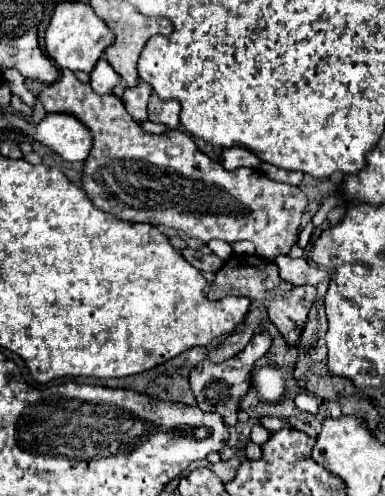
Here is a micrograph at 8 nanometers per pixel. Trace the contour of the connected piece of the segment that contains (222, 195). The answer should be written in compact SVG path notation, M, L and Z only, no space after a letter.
M62 71L58 81L48 85L40 95L40 103L46 113L68 113L76 117L90 133L92 133L92 149L82 169L82 189L88 199L102 211L134 223L150 223L164 225L172 229L184 231L188 237L202 239L208 243L210 239L222 239L226 243L236 241L252 241L256 245L256 253L266 259L276 259L278 255L286 255L290 247L296 243L300 235L300 219L308 205L306 195L300 187L278 183L268 179L260 169L236 169L226 171L220 163L212 161L204 155L196 143L182 131L166 131L162 135L148 135L126 111L124 103L116 95L98 95L86 83L80 83L72 71Z

